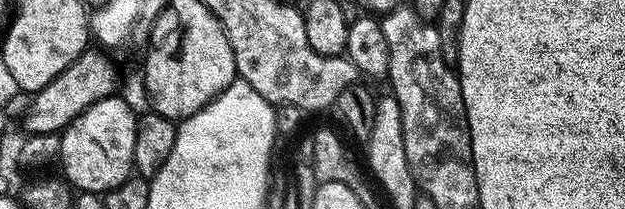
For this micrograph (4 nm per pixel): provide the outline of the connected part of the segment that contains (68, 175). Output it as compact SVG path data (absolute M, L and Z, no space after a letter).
M109 97L98 101L94 105L90 105L81 115L79 115L76 120L68 127L65 127L61 136L60 136L60 152L58 154L58 162L60 161L61 165L64 166L64 172L62 172L63 178L67 180L69 184L77 192L80 193L103 193L114 189L118 185L122 185L122 181L131 179L134 174L134 168L132 162L134 161L134 137L136 136L136 120L138 118L137 112L132 112L132 107L127 103L126 100L120 99L121 97Z

